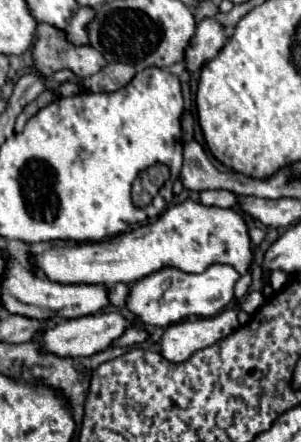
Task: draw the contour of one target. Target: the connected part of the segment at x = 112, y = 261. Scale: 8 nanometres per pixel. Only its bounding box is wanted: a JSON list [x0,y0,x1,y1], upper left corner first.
[30,199,252,283]

